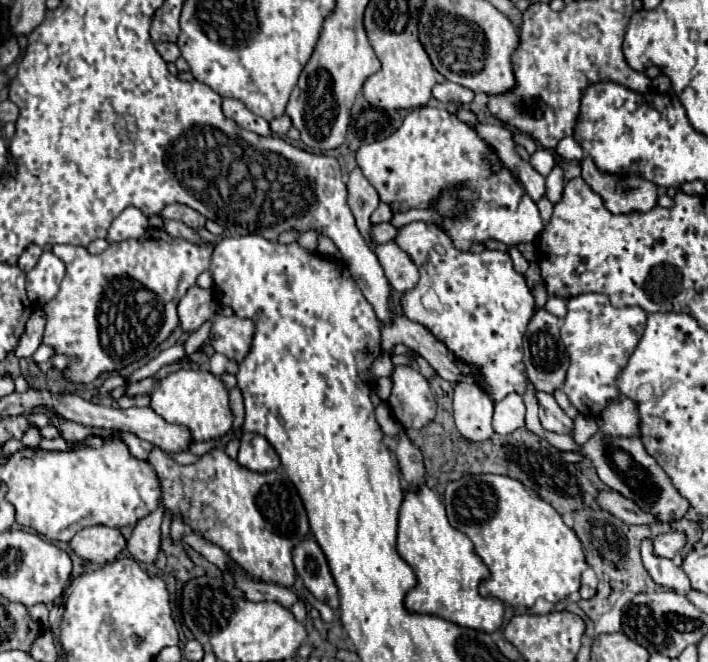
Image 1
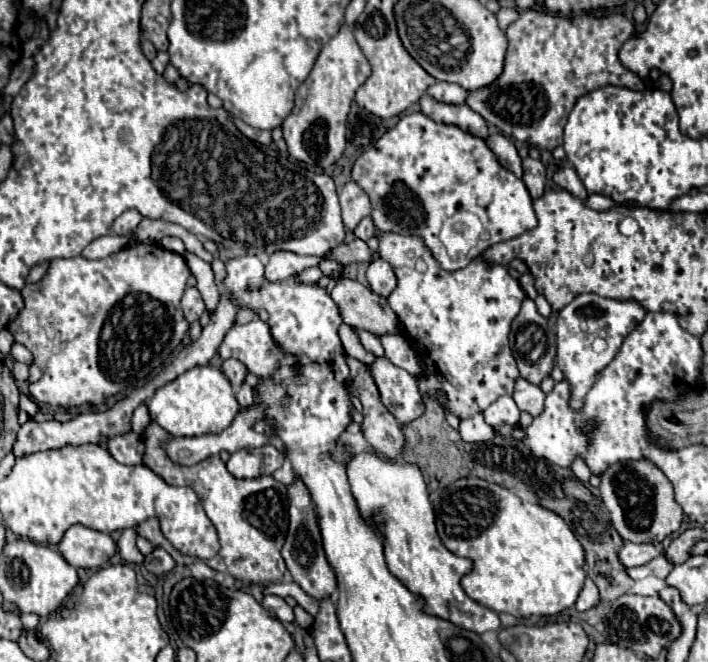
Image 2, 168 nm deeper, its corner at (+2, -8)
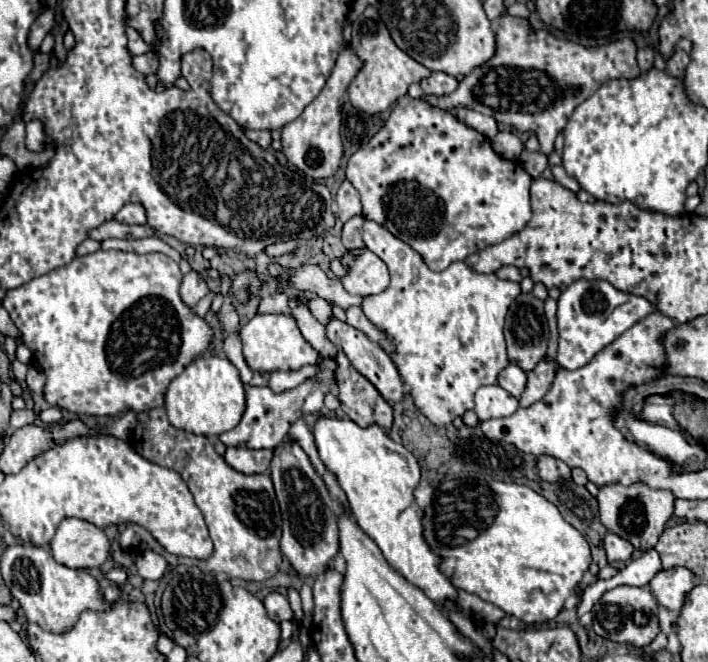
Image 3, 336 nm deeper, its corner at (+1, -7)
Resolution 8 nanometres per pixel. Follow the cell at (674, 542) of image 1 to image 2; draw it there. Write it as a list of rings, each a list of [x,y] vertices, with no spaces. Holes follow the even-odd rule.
[[[624,542],[624,548],[620,552],[620,560],[626,568],[634,568],[634,566],[644,566],[650,560],[654,560],[658,556],[658,548],[654,544],[632,544],[632,542]]]

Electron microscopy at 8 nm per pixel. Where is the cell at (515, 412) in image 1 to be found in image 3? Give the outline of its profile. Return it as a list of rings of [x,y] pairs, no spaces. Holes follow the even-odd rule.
[[[499,385],[479,387],[479,391],[475,393],[475,409],[473,411],[477,413],[479,421],[511,415],[511,413],[515,413],[517,407],[519,407],[519,401],[511,393],[501,389]]]

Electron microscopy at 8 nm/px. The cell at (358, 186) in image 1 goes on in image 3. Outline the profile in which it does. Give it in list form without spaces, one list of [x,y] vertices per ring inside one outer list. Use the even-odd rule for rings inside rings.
[[[343,181],[337,191],[337,207],[339,207],[339,219],[343,223],[355,215],[361,215],[359,191],[349,181]]]

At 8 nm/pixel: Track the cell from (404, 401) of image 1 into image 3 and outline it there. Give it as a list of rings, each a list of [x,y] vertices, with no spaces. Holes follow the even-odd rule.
[[[335,317],[325,325],[325,331],[327,331],[327,339],[329,339],[339,351],[343,351],[343,353],[347,355],[347,359],[351,361],[351,365],[353,365],[363,377],[367,377],[367,379],[377,387],[377,391],[379,391],[389,403],[395,403],[395,401],[399,401],[399,399],[403,397],[403,391],[405,391],[403,381],[399,379],[399,373],[395,371],[395,365],[393,365],[391,357],[385,353],[385,349],[383,349],[379,343],[371,341],[365,333],[361,333],[359,329],[351,327],[351,325],[347,325],[347,323],[335,319]]]

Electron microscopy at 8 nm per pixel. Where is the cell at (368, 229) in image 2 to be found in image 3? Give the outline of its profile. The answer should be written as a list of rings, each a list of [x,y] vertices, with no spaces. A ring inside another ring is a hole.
[[[351,217],[345,225],[343,225],[343,235],[341,235],[341,243],[345,245],[345,249],[361,249],[363,247],[363,239],[361,239],[361,225],[363,225],[363,217]]]

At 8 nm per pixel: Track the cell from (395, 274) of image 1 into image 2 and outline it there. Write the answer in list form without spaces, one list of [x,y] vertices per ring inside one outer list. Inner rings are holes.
[[[374,258],[366,270],[366,278],[372,286],[372,290],[384,298],[388,298],[394,288],[398,286],[398,280],[396,280],[396,274],[392,270],[392,266],[382,260],[382,258]]]

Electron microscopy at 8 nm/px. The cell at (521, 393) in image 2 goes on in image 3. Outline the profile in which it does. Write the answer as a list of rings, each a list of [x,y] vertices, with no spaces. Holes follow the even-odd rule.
[[[507,365],[507,367],[499,373],[497,383],[499,383],[505,391],[509,391],[513,397],[519,397],[519,395],[523,393],[523,389],[525,389],[527,375],[525,375],[525,371],[523,371],[521,367],[517,367],[517,365]]]

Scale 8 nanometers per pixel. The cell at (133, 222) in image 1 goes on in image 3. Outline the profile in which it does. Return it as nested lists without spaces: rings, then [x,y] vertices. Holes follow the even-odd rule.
[[[127,203],[117,215],[115,219],[119,223],[127,223],[127,225],[145,225],[147,217],[145,217],[145,209],[141,203]]]

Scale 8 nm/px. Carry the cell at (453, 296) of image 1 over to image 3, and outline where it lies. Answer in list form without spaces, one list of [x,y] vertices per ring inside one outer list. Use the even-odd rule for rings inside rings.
[[[365,219],[363,223],[363,241],[369,251],[379,255],[389,269],[391,283],[379,293],[365,297],[361,303],[367,319],[381,329],[393,341],[391,359],[413,397],[415,409],[423,413],[433,425],[449,425],[455,417],[461,417],[465,411],[473,409],[473,395],[483,385],[497,383],[497,375],[503,367],[509,365],[505,339],[503,339],[503,323],[511,301],[521,293],[519,283],[503,281],[495,273],[483,275],[471,271],[463,261],[451,263],[445,271],[431,271],[421,255],[411,249],[407,243],[391,235],[383,225]]]

